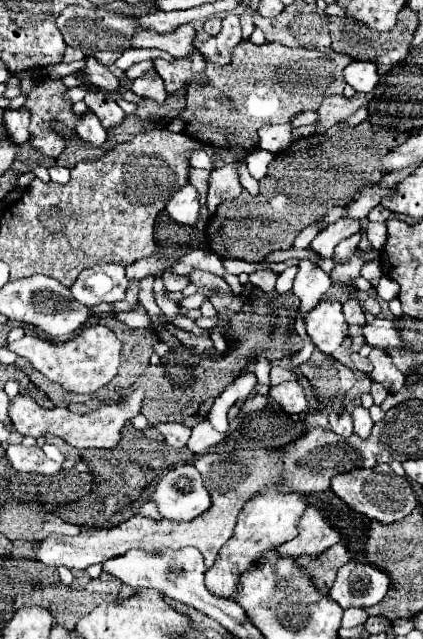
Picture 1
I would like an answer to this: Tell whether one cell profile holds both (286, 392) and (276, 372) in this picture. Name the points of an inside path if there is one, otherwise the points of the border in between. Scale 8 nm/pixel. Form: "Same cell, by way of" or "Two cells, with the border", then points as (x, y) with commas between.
Two cells, with the border (271, 386), (280, 385), (281, 383), (289, 382), (292, 380), (297, 380)

